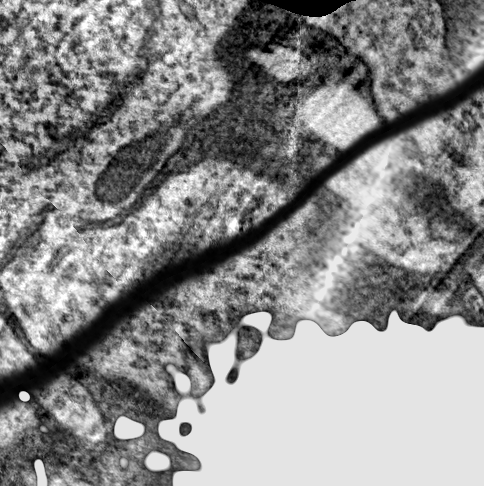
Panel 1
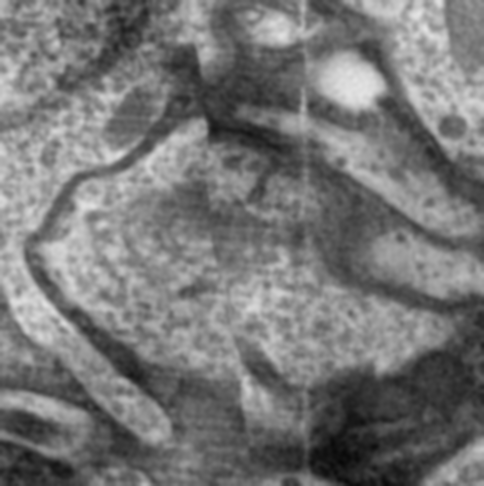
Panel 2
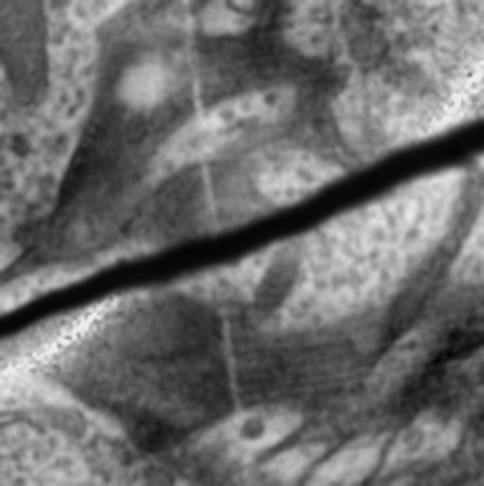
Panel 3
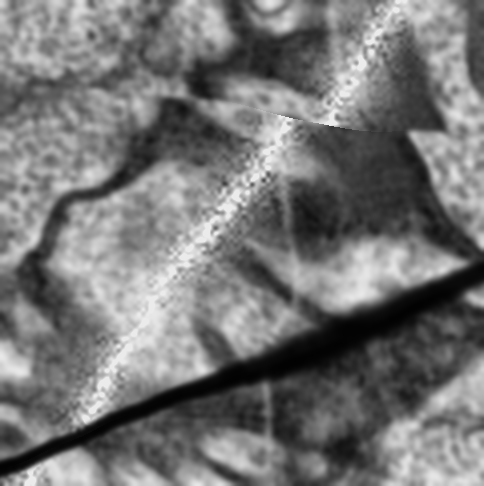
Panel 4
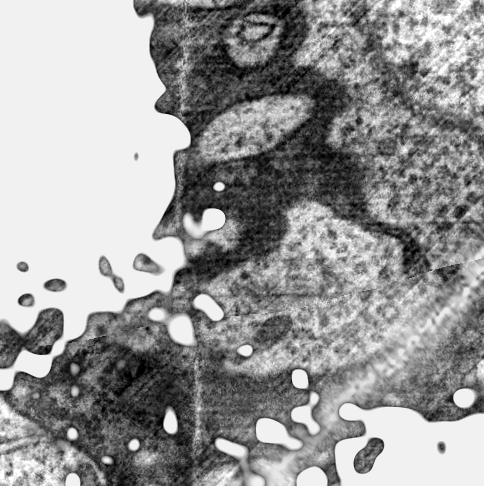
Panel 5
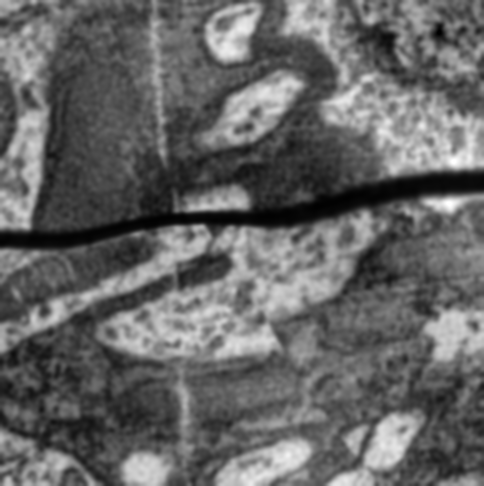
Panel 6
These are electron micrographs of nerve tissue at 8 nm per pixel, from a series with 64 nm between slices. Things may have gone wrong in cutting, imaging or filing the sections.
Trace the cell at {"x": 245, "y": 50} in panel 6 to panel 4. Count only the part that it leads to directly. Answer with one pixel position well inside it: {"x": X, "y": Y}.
{"x": 298, "y": 12}

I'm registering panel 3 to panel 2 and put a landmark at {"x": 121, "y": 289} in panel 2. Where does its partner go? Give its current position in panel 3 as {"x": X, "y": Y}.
{"x": 394, "y": 229}

